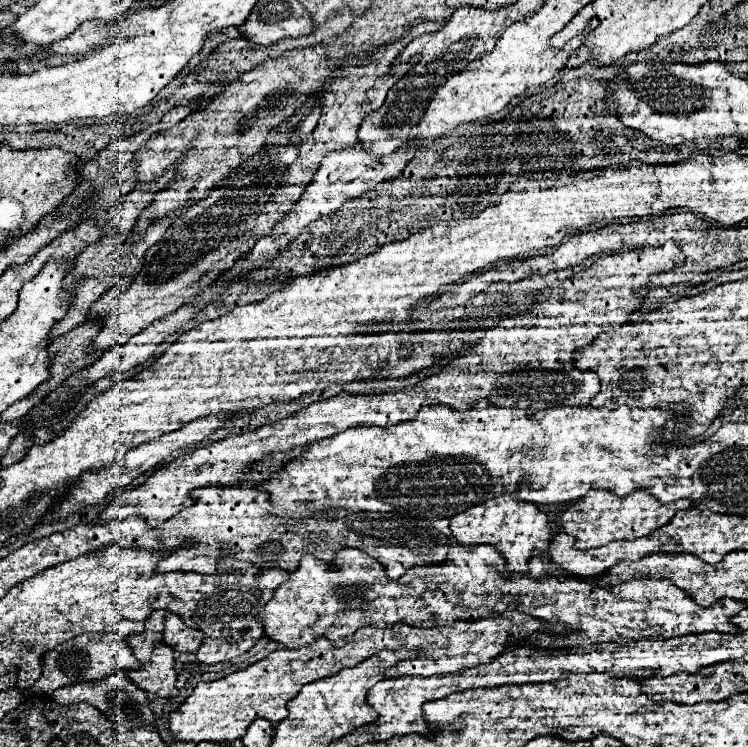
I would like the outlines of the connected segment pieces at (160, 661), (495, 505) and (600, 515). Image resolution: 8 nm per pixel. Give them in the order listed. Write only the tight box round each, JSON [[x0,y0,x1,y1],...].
[[125,641,175,697],[449,491,551,575],[561,489,693,551]]

